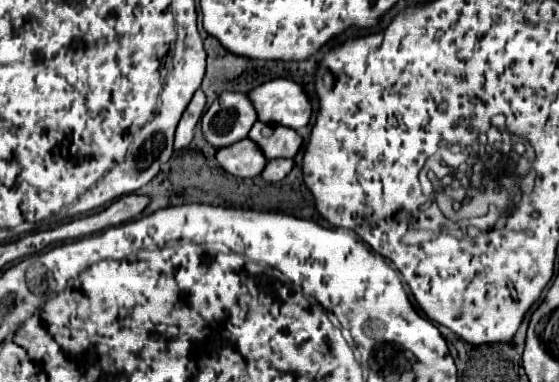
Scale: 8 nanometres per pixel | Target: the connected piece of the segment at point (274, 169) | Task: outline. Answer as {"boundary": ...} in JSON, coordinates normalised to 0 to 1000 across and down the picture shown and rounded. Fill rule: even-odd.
{"boundary":[[[494,414],[494,419],[483,419],[483,424],[476,429],[476,440],[469,445],[469,466],[472,466],[476,476],[501,476],[519,445],[522,445],[522,419]]]}

